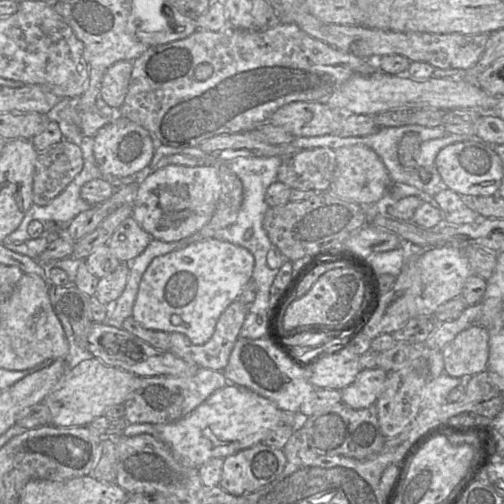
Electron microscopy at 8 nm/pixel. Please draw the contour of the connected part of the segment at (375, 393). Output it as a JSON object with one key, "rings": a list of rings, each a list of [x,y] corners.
{"rings":[[[381,368],[362,369],[356,379],[341,390],[342,403],[352,409],[374,405],[382,394],[388,373]]]}

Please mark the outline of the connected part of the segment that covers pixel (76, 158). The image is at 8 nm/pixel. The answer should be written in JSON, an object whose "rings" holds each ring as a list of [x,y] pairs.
{"rings":[[[62,140],[38,152],[33,177],[33,203],[51,203],[83,169],[82,152],[78,145]]]}

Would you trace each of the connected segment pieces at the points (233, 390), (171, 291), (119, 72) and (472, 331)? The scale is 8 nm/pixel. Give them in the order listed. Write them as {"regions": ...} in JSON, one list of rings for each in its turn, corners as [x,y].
{"regions":[[[[227,383],[185,417],[168,424],[130,423],[124,429],[123,435],[132,437],[150,434],[165,443],[182,465],[198,469],[211,458],[224,459],[240,450],[262,443],[270,430],[282,424],[281,411],[274,402],[256,392]]],[[[215,238],[198,241],[187,245],[186,247],[178,248],[177,250],[167,253],[163,256],[156,257],[150,263],[141,278],[137,297],[132,309],[132,317],[145,329],[153,331],[163,331],[167,333],[178,332],[187,336],[191,343],[194,345],[205,344],[212,337],[217,321],[221,314],[232,302],[238,300],[241,291],[252,279],[254,264],[254,256],[249,250],[230,242],[220,241]]],[[[120,60],[111,65],[104,73],[100,98],[114,111],[124,103],[133,68],[133,61]]],[[[480,326],[461,331],[441,350],[444,373],[464,381],[488,369],[489,334]]]]}

